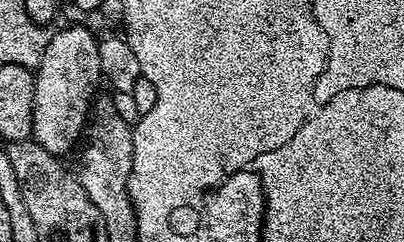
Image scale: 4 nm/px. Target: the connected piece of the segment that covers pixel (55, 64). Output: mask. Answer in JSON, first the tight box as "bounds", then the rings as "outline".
{"bounds":[31,25,102,155],"outline":[[[72,25],[49,36],[42,59],[34,69],[36,82],[31,135],[31,140],[38,142],[46,151],[65,155],[72,148],[77,148],[76,140],[79,137],[81,140],[90,120],[90,110],[97,96],[96,84],[102,81],[98,63],[99,46],[97,34],[92,34],[84,25]]]}

